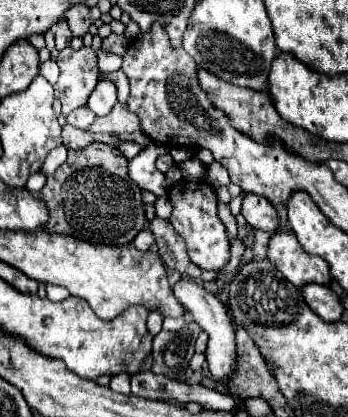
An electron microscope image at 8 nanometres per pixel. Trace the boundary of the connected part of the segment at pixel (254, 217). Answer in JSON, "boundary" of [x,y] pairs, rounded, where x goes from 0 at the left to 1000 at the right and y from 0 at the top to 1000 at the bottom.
{"boundary":[[[701,463],[690,511],[730,549],[759,549],[776,559],[799,549],[799,511],[776,492],[776,482],[759,482],[759,472],[736,472],[730,463]]]}

